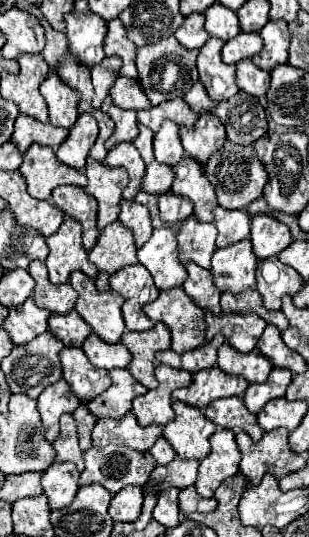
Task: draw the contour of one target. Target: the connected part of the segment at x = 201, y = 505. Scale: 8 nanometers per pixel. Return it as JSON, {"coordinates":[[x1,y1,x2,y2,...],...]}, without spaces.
{"coordinates":[[187,487,183,491,179,491,179,509,183,515,191,515,191,513,211,513,215,511,217,501,215,499,203,499,201,495,197,495,195,487]]}

